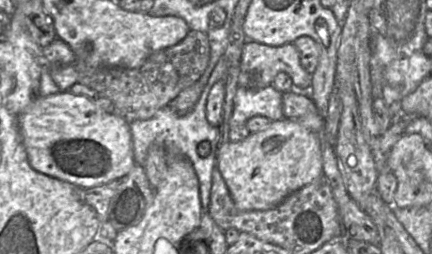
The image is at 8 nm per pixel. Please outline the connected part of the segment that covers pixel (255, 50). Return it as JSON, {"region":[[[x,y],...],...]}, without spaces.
{"region":[[[247,41],[243,47],[238,87],[260,90],[272,86],[276,75],[284,72],[292,79],[293,87],[310,89],[312,75],[301,65],[294,44],[279,47]]]}

